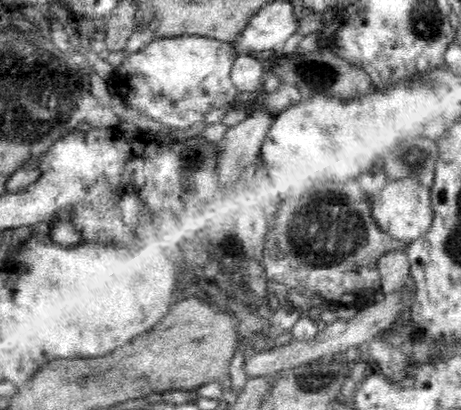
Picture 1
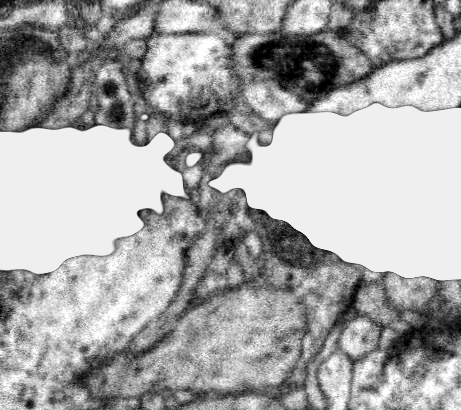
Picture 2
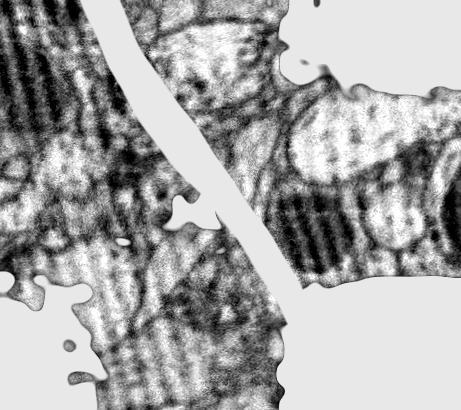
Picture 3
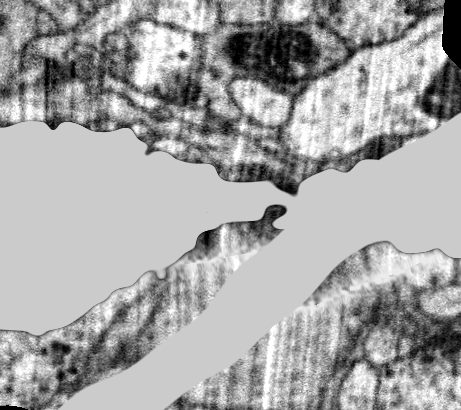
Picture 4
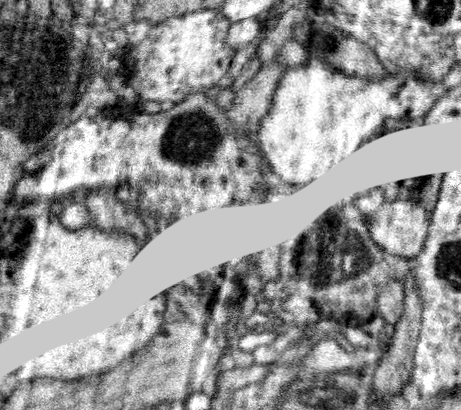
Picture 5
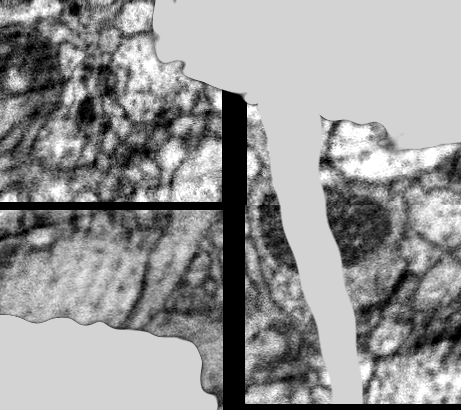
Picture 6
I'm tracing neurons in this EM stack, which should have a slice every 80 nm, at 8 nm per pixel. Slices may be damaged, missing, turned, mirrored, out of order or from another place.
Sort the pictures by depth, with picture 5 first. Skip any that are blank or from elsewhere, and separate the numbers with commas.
5, 1, 3, 6, 2, 4

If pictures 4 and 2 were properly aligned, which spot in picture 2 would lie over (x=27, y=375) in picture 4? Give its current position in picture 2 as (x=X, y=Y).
(x=34, y=404)

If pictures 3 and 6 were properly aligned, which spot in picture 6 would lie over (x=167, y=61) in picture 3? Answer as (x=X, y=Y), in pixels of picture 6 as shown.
(x=123, y=68)

